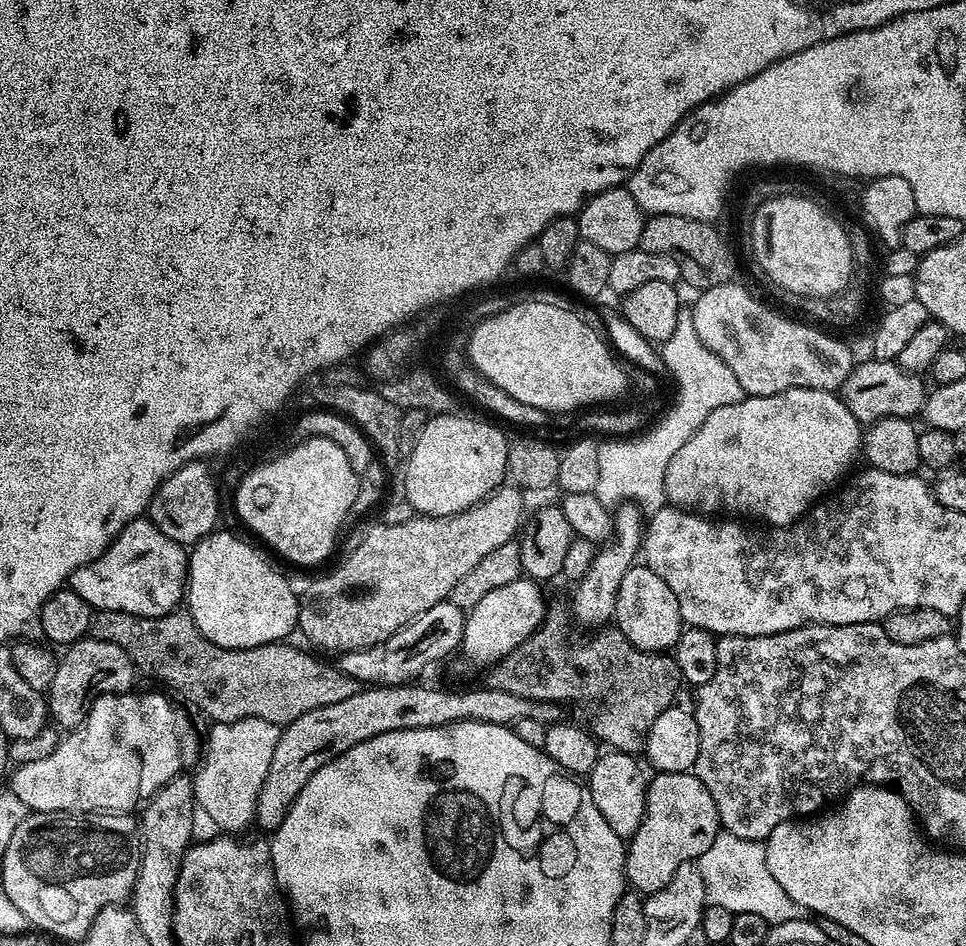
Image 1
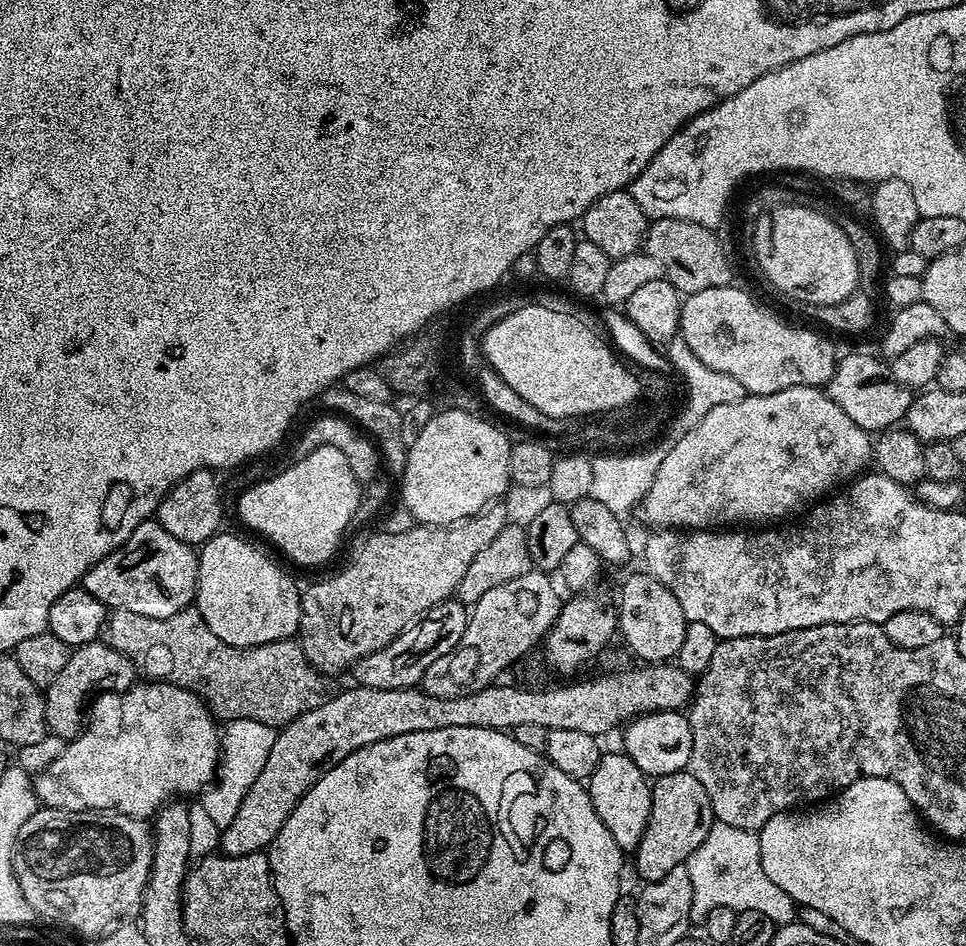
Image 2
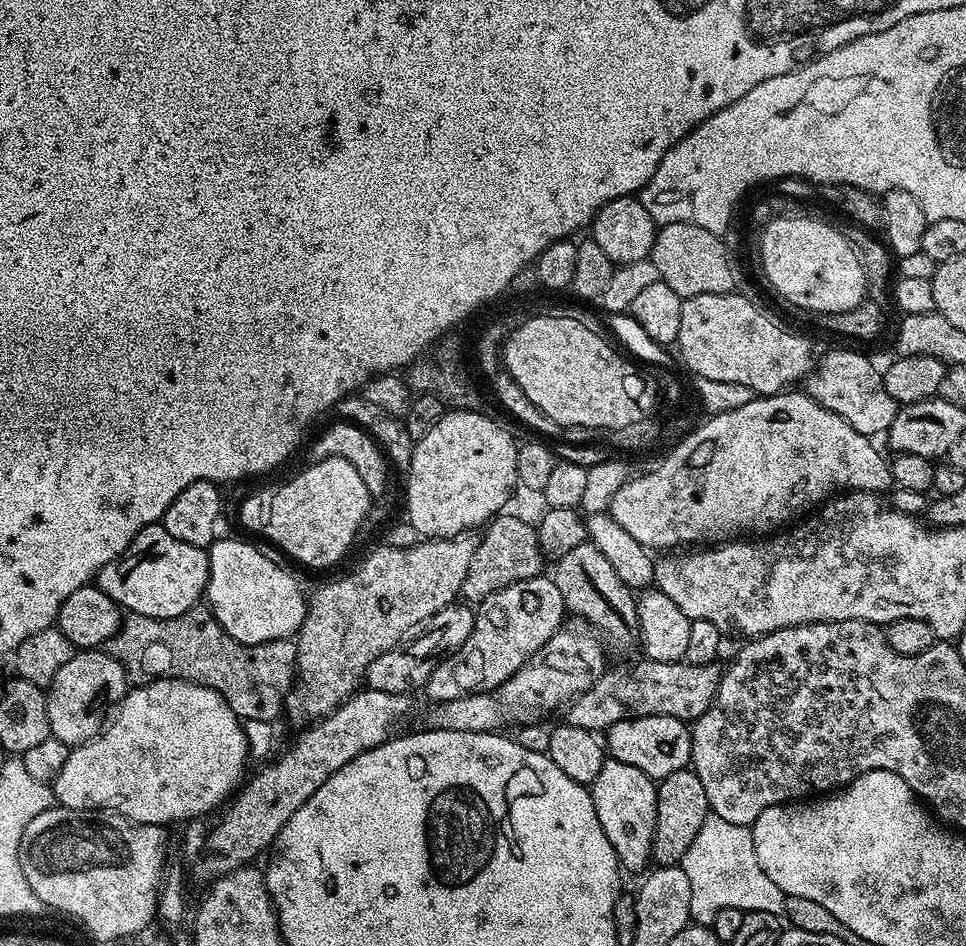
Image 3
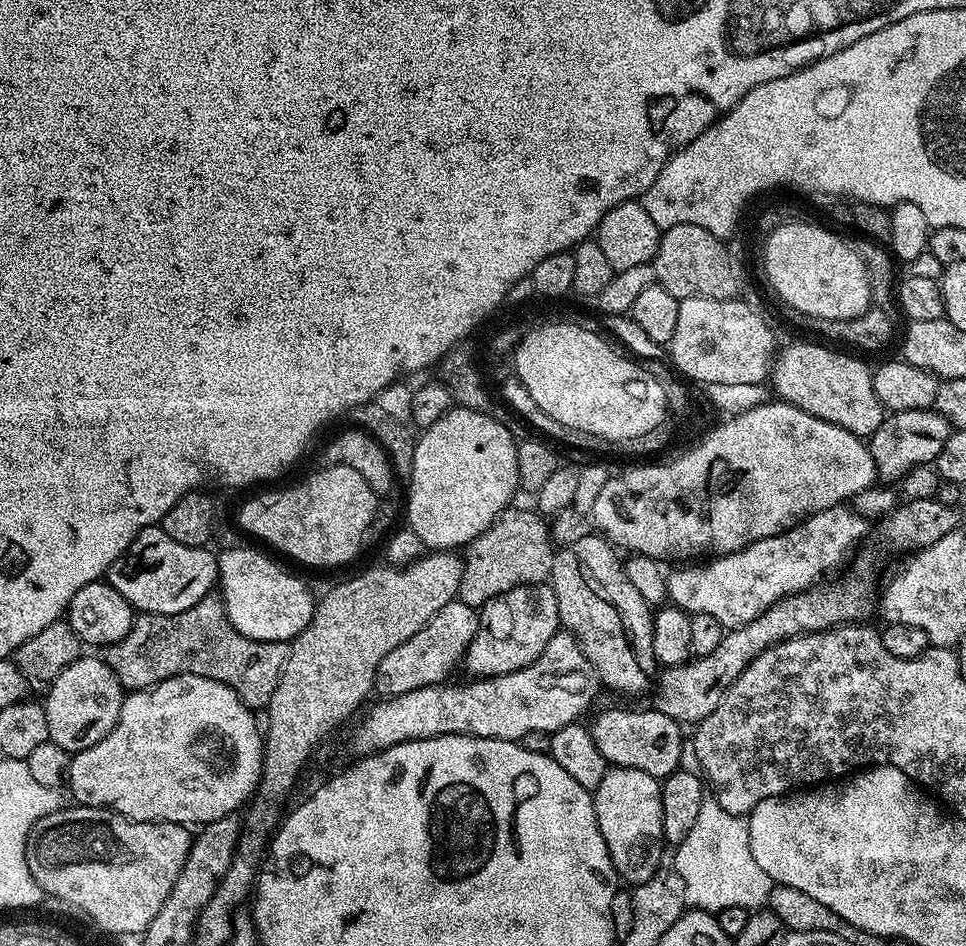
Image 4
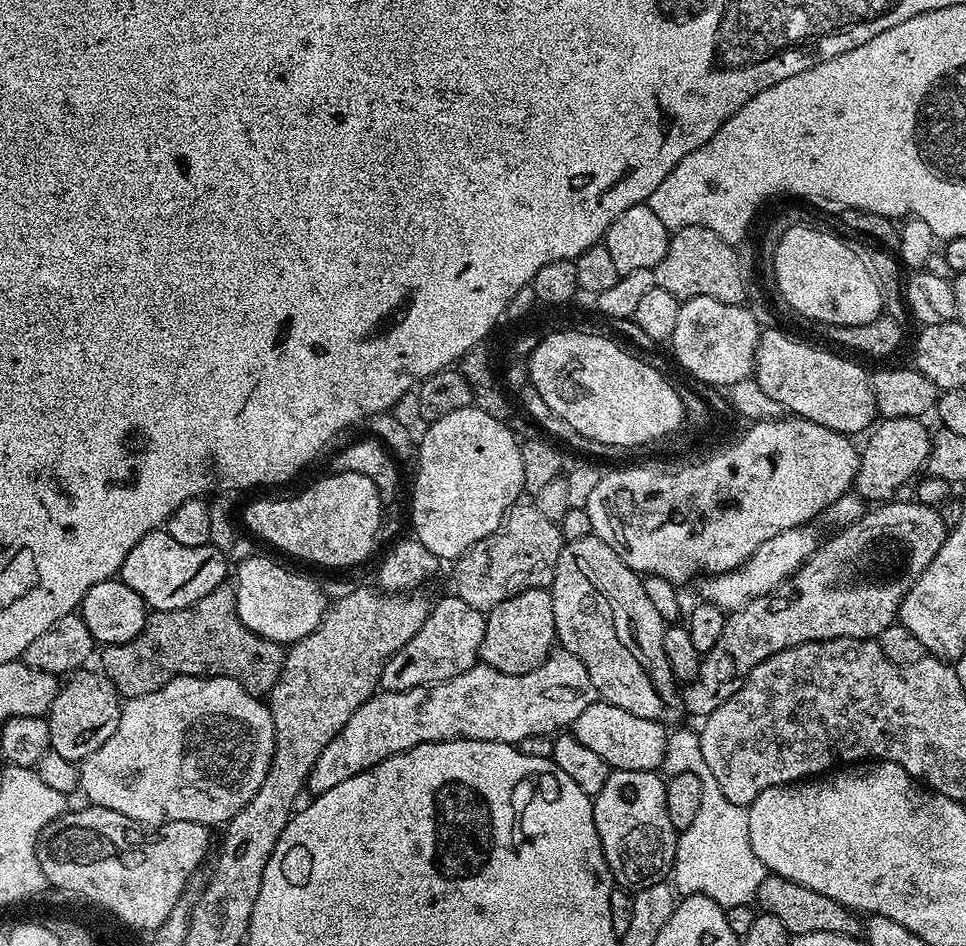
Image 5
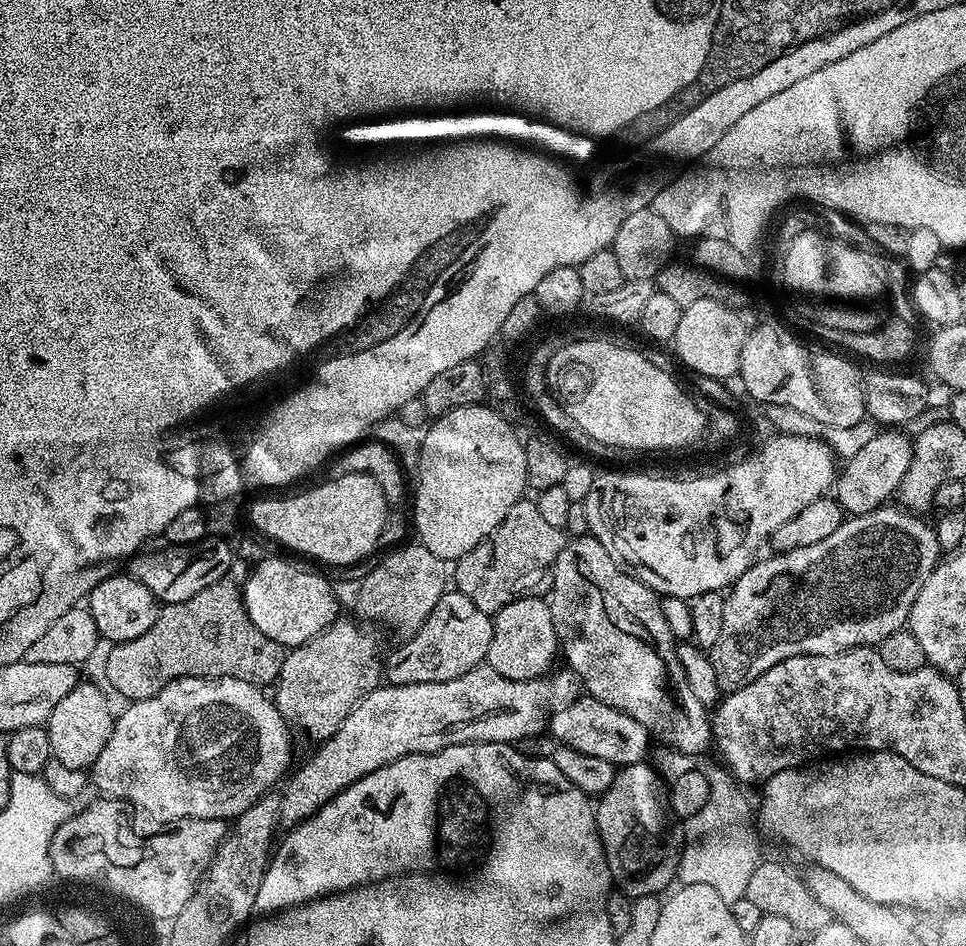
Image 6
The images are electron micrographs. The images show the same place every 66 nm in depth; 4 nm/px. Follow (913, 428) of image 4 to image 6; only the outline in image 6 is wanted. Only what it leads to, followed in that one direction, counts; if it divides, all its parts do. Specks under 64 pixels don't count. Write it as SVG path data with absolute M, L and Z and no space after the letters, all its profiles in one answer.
M880 430L870 443L862 446L858 454L847 457L839 469L834 485L836 501L844 507L848 516L865 516L875 508L885 507L888 500L900 491L902 478L910 470L910 458L914 440L904 430Z

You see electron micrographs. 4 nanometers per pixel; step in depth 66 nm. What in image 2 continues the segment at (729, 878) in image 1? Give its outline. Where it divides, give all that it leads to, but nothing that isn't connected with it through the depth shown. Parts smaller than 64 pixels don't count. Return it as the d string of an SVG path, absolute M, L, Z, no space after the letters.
M713 823L710 834L706 834L706 842L690 854L687 862L692 887L692 914L702 918L714 910L714 906L730 906L737 912L759 910L766 914L778 926L791 924L797 919L798 905L770 878L766 878L766 870L762 870L760 861L760 838L756 832L738 830L738 826L726 826Z

